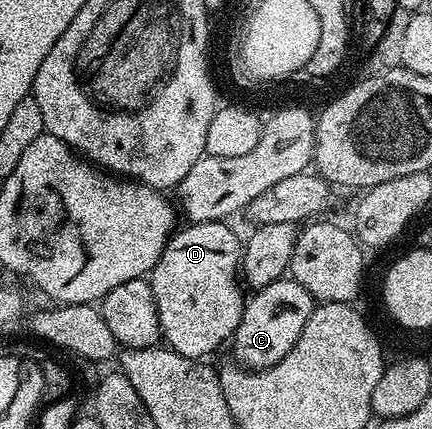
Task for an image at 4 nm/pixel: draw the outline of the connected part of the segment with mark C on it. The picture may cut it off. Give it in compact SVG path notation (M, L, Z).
M292 279L271 283L256 290L252 296L245 302L241 322L231 341L233 353L238 357L234 358L249 371L266 369L279 363L279 359L283 359L283 355L295 347L299 335L303 335L303 327L307 327L307 319L311 319L315 308L312 295Z

